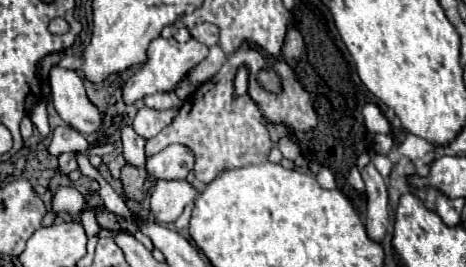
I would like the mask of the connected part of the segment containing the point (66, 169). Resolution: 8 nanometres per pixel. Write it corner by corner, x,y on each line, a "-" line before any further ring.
63,153
63,155
59,155
59,173
61,175
69,175
75,167
77,167
75,153

